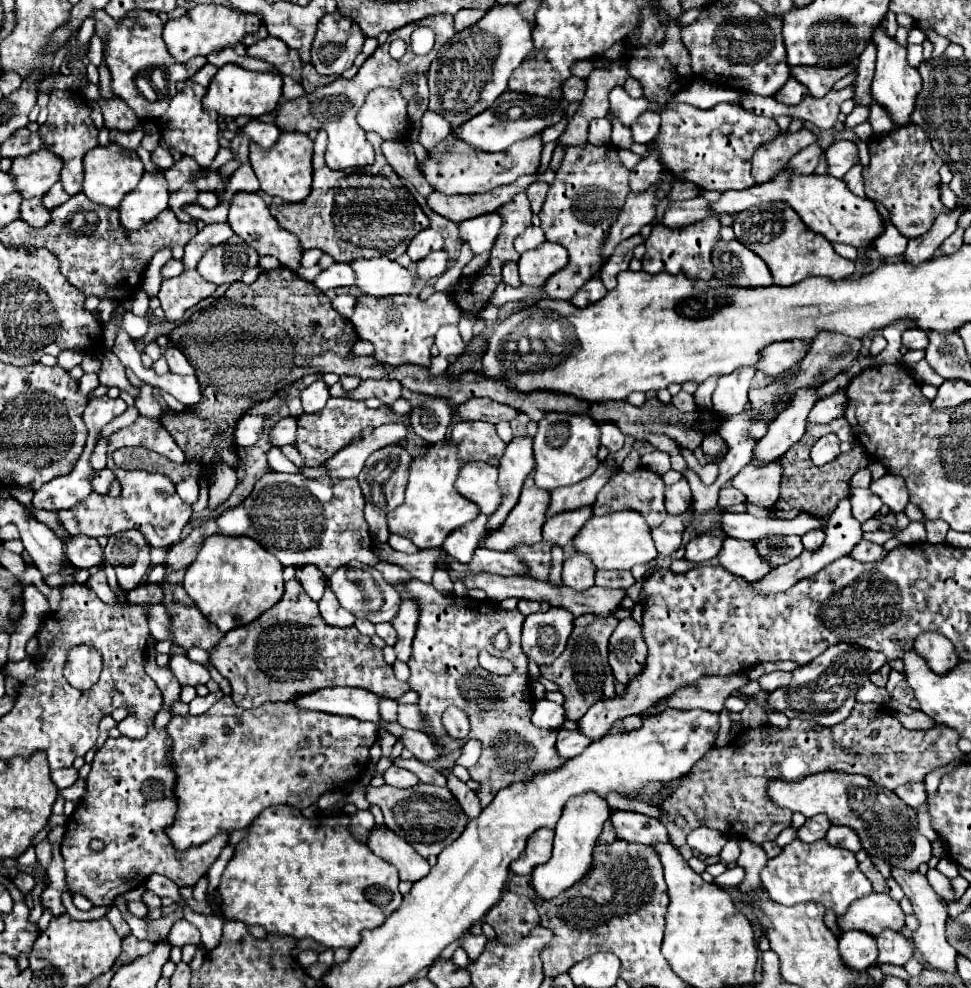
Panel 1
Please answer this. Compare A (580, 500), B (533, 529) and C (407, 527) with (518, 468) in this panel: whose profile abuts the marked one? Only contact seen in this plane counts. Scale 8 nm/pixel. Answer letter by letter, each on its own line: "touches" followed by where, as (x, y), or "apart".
A: apart
B: touches (514, 505)
C: touches (504, 451)

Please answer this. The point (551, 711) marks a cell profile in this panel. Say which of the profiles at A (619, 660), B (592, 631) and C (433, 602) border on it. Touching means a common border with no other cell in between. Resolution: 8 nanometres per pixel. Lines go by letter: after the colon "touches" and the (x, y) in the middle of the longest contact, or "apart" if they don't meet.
A: apart
B: touches (564, 711)
C: touches (536, 725)

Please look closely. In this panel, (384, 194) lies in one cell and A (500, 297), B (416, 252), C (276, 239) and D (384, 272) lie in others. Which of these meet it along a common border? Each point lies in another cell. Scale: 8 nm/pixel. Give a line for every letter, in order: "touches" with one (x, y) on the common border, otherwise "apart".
A: apart
B: touches (415, 235)
C: touches (285, 228)
D: touches (373, 257)

